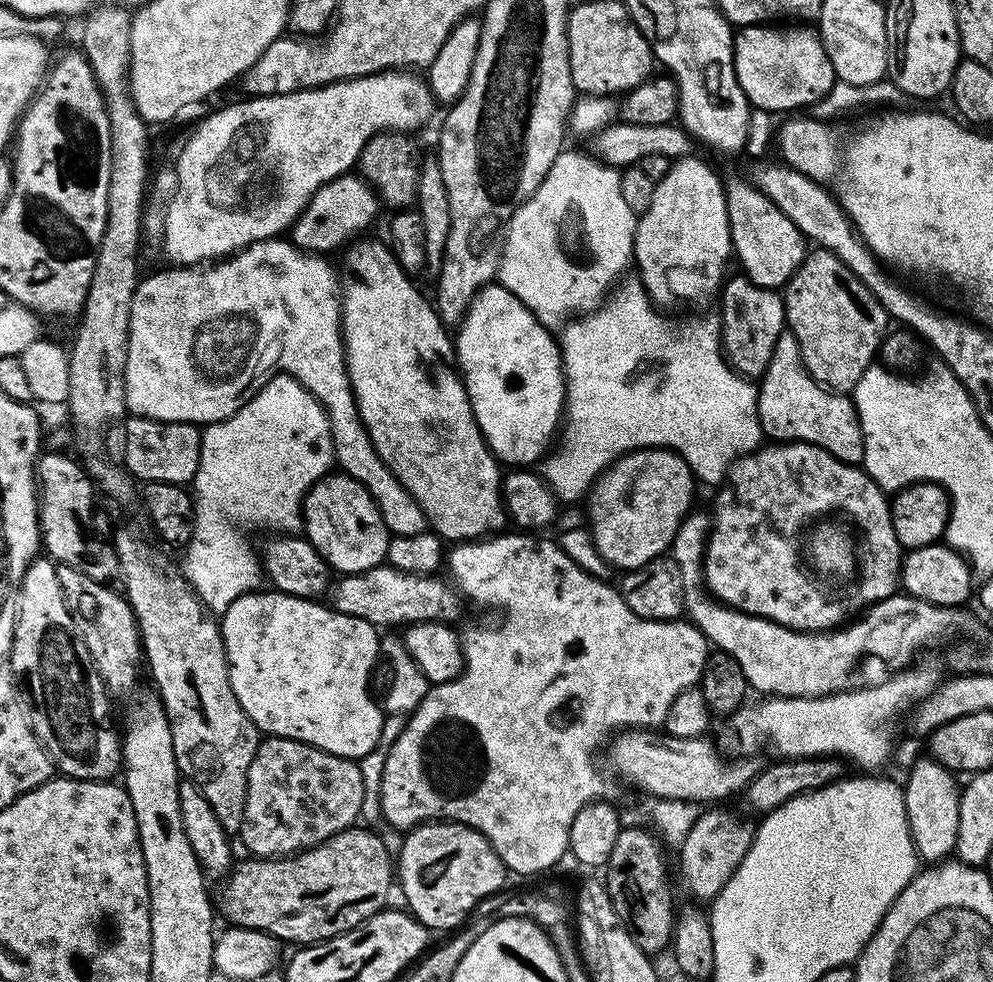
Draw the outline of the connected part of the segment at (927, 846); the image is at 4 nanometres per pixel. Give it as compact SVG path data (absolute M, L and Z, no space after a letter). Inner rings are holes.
M923 758L908 772L908 781L903 781L906 818L910 826L917 857L924 862L939 862L951 857L956 850L958 838L958 806L961 785L948 768L931 758Z

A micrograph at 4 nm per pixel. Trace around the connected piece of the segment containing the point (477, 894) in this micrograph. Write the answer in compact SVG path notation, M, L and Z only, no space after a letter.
M429 822L405 836L400 856L398 852L398 888L404 891L407 911L429 930L459 929L477 911L476 904L504 884L504 864L478 830L464 824Z

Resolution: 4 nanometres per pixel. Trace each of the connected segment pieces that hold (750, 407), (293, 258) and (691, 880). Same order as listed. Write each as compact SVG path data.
M624 278L615 285L614 291L605 299L604 303L595 312L585 312L579 318L572 318L563 325L558 336L560 355L564 361L564 375L566 377L566 399L564 401L564 415L562 427L558 432L558 443L543 457L544 472L542 479L552 489L557 501L561 505L576 504L585 499L592 491L598 477L604 473L620 456L627 452L635 452L638 448L670 448L677 452L690 466L693 476L701 485L713 484L719 486L724 483L728 469L735 460L747 452L754 452L762 444L760 431L760 415L756 398L758 388L749 377L740 375L724 355L724 346L720 339L720 321L712 316L688 316L685 320L671 320L671 315L665 314L659 307L653 305L652 299L644 290L644 283L638 278Z
M273 238L254 242L249 248L234 252L231 256L219 262L209 263L207 266L168 266L165 272L156 272L153 276L146 277L145 280L143 277L136 285L136 293L130 306L128 357L126 358L126 378L124 379L126 402L128 403L127 411L133 416L145 416L162 422L182 422L197 426L221 424L222 421L229 420L238 410L242 410L242 406L246 406L246 402L250 402L250 398L256 396L257 389L255 387L248 388L248 376L260 376L259 378L271 378L277 374L292 376L323 406L324 411L328 414L328 421L332 427L334 460L339 471L345 472L358 482L362 482L362 486L366 486L366 490L372 495L382 514L382 522L386 522L392 536L418 534L425 531L426 528L424 511L420 509L415 498L401 486L398 478L394 478L394 474L386 466L386 462L382 462L382 458L378 458L378 450L374 450L374 446L370 442L368 428L360 417L360 411L352 393L352 383L348 377L348 363L344 361L344 337L340 318L342 280L337 269L335 272L324 260L327 259L323 255L303 252L292 243L291 239Z
M724 808L704 810L694 826L691 827L686 840L678 850L680 856L680 876L684 879L684 888L693 896L693 901L711 902L724 889L726 882L738 870L742 858L752 845L754 824L727 812Z

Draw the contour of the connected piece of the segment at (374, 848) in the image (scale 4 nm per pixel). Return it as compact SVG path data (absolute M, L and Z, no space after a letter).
M353 826L334 834L326 842L305 852L279 858L244 858L227 873L224 889L218 896L218 912L237 928L256 928L269 932L285 945L307 946L321 944L351 928L357 928L366 918L381 911L388 900L388 891L394 888L394 856L388 853L384 840L368 828Z

